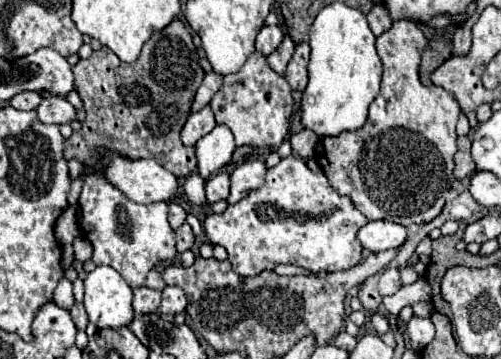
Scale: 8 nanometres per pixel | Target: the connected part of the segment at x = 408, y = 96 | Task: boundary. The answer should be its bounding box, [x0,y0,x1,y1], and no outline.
[315,21,461,227]

